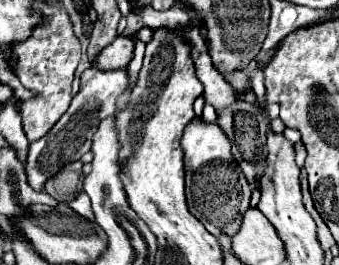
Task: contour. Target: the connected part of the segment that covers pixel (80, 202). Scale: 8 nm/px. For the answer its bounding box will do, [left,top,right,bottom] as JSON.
[70,193,94,221]

